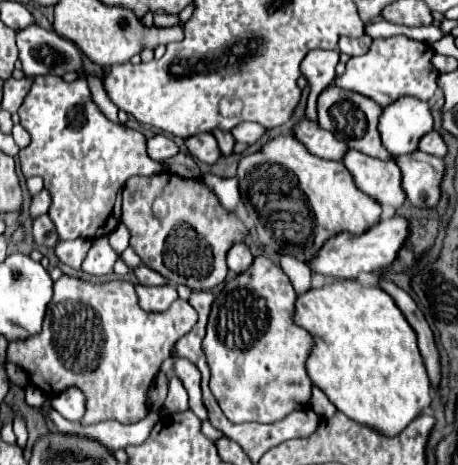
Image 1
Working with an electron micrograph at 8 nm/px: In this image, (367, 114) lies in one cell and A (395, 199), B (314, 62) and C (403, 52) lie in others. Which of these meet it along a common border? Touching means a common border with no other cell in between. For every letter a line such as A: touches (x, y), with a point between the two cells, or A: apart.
A: touches (369, 155)
B: touches (316, 102)
C: touches (358, 93)

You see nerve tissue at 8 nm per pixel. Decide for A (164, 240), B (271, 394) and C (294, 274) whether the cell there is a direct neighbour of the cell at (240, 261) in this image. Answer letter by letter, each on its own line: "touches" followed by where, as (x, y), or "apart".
A: touches (229, 250)
B: touches (250, 267)
C: apart

